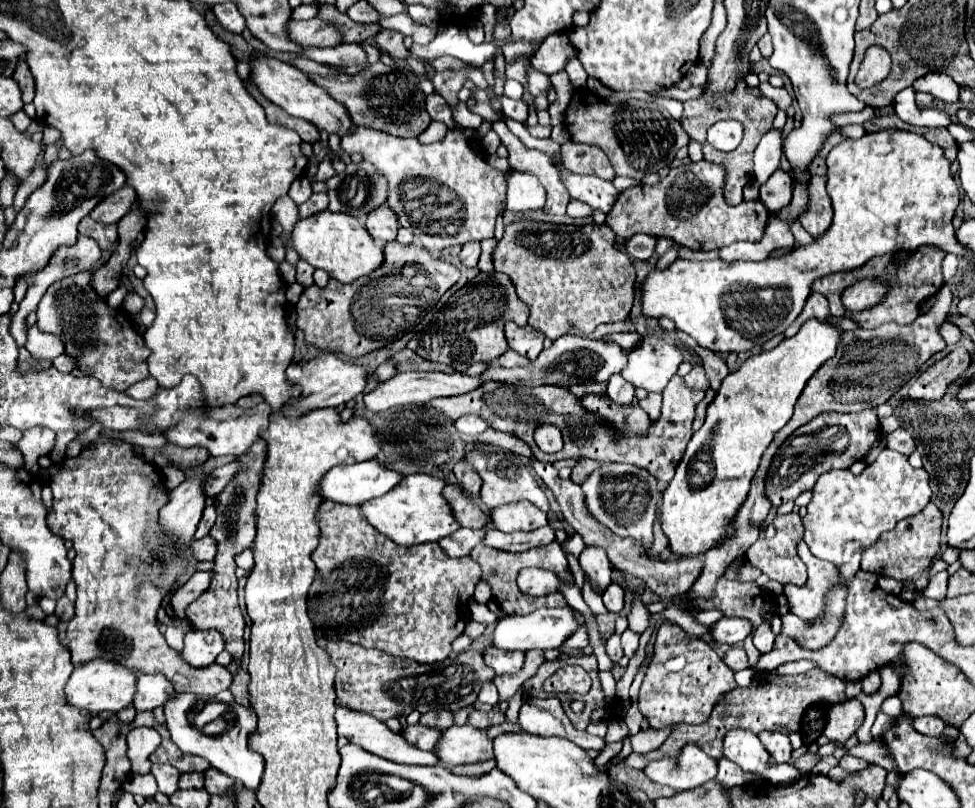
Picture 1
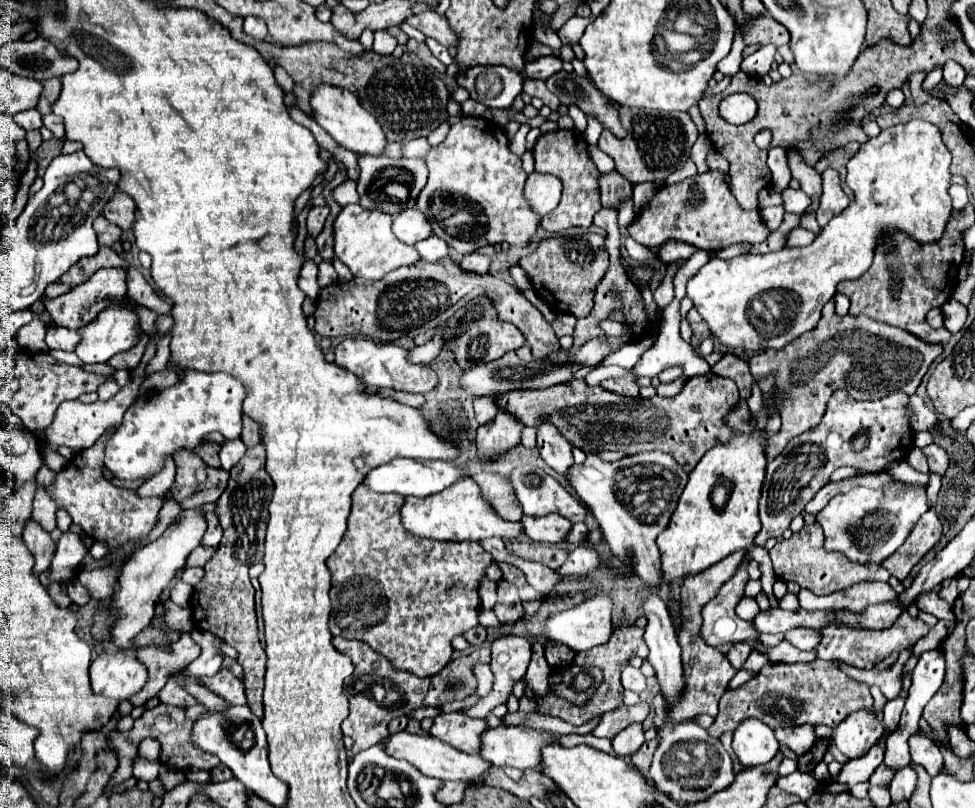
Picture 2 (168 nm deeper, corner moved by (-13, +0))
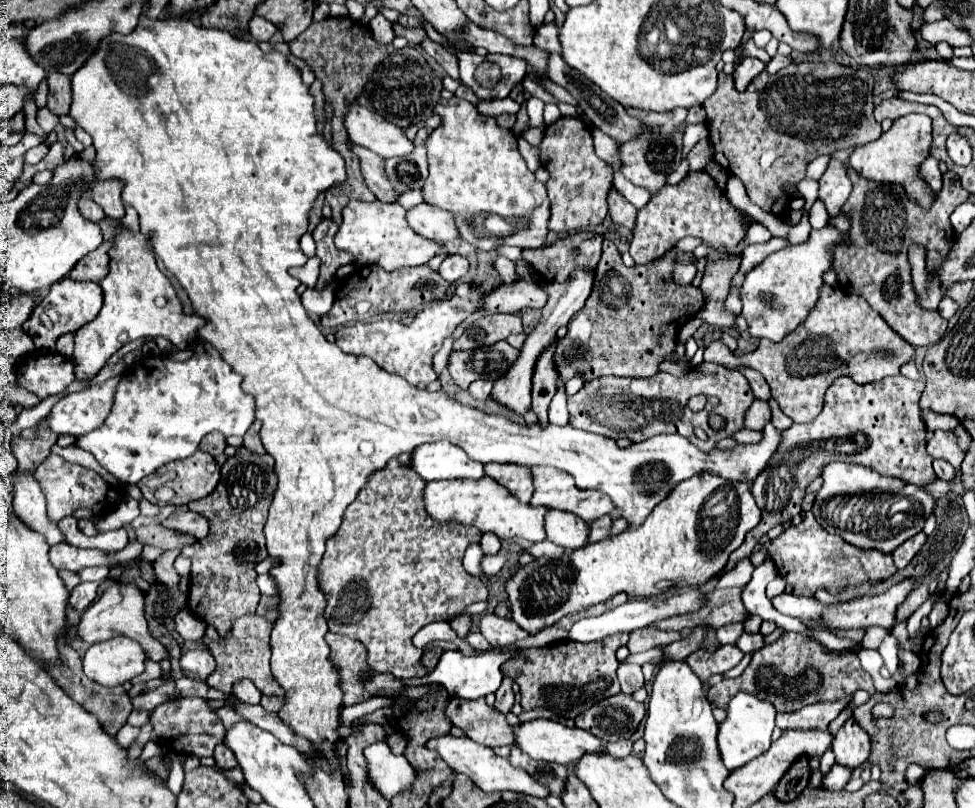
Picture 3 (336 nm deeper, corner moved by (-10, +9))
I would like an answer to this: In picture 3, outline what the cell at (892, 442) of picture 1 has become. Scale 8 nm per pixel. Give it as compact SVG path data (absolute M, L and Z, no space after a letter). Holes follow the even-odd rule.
M934 460L934 472L940 480L946 480L946 482L952 482L956 478L956 470L944 460Z

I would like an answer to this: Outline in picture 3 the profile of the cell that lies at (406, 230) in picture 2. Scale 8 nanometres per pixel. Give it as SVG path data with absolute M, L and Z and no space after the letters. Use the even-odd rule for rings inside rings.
M420 204L406 214L408 224L424 238L434 242L450 242L458 238L458 228L454 222L454 216L442 208Z

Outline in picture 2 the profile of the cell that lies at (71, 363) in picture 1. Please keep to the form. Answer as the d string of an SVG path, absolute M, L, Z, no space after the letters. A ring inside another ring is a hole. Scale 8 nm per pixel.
M111 305L97 319L83 327L81 343L75 353L83 363L105 363L113 355L137 345L137 315L133 307Z

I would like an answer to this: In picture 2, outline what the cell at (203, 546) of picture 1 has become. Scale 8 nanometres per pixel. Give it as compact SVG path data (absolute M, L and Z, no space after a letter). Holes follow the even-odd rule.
M199 545L199 547L189 555L187 565L191 565L191 567L203 567L203 565L211 559L213 551L215 551L213 547L203 547L203 545Z

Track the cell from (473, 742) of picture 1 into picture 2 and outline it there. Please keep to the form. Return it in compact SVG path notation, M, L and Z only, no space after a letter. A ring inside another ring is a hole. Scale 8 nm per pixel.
M517 725L517 727L489 727L481 735L481 759L491 763L493 769L515 767L539 767L541 763L541 747L547 743L555 743L547 733L539 733L535 729Z

